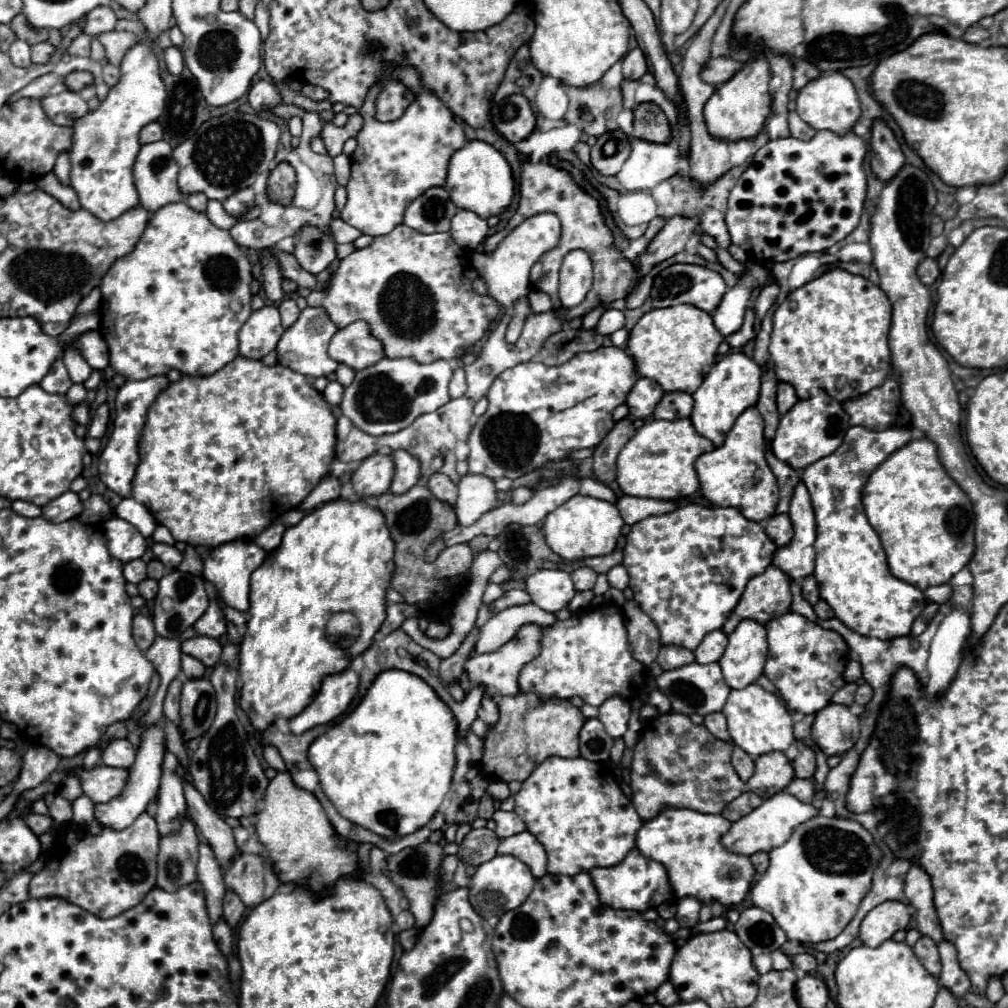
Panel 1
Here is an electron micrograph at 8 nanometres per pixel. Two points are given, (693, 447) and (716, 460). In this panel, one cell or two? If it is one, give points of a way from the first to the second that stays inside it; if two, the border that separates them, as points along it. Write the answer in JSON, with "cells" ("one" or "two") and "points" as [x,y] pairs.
{"cells":"two","points":[[699,493],[700,481],[697,472],[695,471],[695,461],[699,458],[699,455],[711,452],[713,451],[713,449],[716,448]]}

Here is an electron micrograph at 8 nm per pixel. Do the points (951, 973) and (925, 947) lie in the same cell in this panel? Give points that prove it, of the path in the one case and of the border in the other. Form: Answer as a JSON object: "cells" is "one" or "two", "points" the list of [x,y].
{"cells":"two","points":[[937,943],[937,947],[940,953],[940,962],[942,965],[942,971],[940,972],[938,978]]}

